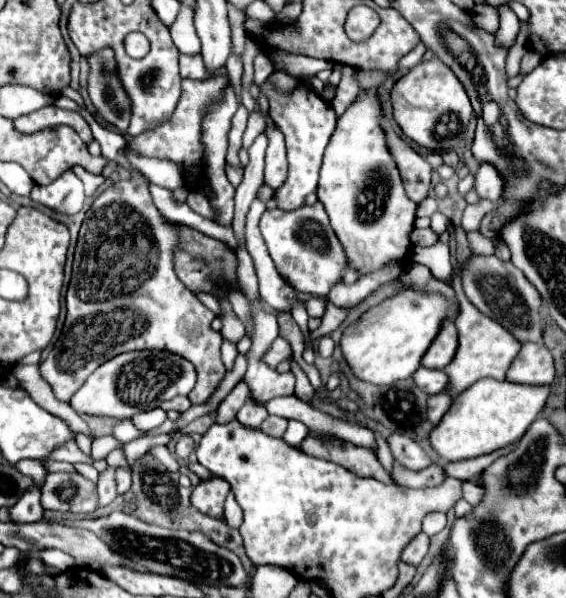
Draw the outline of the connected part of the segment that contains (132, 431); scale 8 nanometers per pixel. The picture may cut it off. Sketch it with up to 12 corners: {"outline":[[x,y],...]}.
{"outline":[[132,419],[118,421],[112,437],[120,443],[138,439],[144,431]]}

